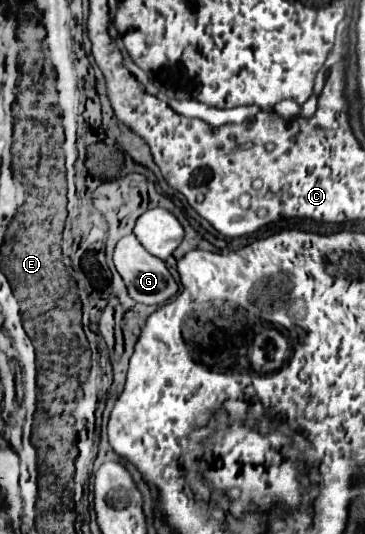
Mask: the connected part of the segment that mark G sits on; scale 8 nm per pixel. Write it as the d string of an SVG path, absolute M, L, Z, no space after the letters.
M129 234L117 242L115 252L113 252L113 262L115 262L115 268L127 286L129 296L139 304L163 304L171 296L175 296L179 290L173 276L169 274L165 262L151 256L149 252L143 252L143 246L137 242L137 238L133 234Z

